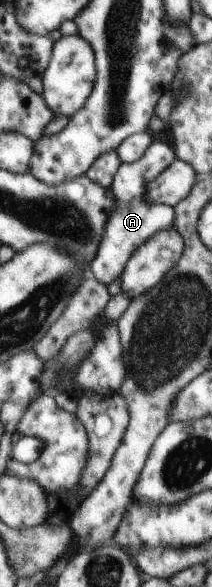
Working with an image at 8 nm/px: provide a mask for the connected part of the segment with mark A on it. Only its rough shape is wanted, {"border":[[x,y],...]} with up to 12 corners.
{"border":[[154,141],[121,163],[89,275],[104,286],[158,231],[171,206],[148,202],[148,185],[176,159]]}

